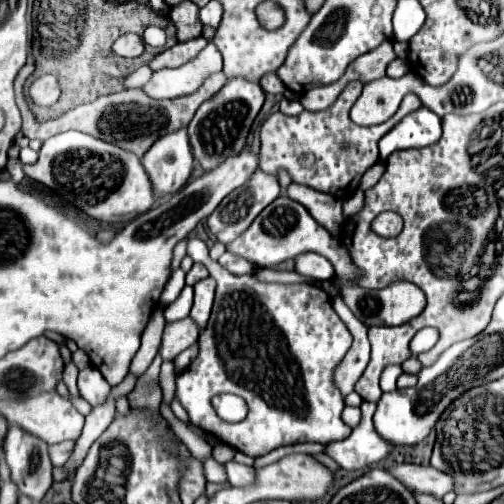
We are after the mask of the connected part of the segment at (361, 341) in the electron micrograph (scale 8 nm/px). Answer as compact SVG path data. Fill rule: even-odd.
M341 296L333 298L333 308L337 316L345 322L349 332L353 334L353 344L345 354L341 366L337 366L335 370L335 384L339 386L341 394L347 396L349 392L355 390L355 384L369 362L368 327L349 310L349 306L343 302Z

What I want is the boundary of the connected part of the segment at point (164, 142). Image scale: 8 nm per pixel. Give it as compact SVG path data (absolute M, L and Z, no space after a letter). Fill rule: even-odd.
M187 128L161 136L143 156L143 166L155 186L155 194L173 194L185 186L193 170L193 148Z

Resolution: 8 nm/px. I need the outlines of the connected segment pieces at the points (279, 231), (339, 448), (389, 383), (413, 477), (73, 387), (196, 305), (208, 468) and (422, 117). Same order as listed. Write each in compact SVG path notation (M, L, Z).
M279 196L275 202L271 202L271 206L267 206L267 210L259 214L259 218L255 218L251 230L245 230L239 238L227 244L227 250L249 260L259 268L275 268L277 264L297 258L303 252L317 252L331 262L337 274L357 274L357 268L353 266L346 248L321 224L317 224L317 220L299 202L287 196Z
M365 400L361 408L363 408L363 420L351 432L351 436L325 446L325 454L331 456L345 470L359 470L359 468L371 466L387 458L393 448L393 446L387 446L387 442L383 442L383 438L379 438L379 434L373 428L371 418L375 414L377 404Z
M387 366L381 374L381 390L383 392L393 392L395 390L395 382L401 376L401 366Z
M397 464L387 468L387 472L417 494L431 494L443 498L451 490L451 478L447 478L447 474L439 474L439 470L431 466Z
M69 362L69 364L65 366L63 380L65 380L67 388L69 388L69 394L71 394L71 396L79 396L79 390L77 390L77 384L75 384L75 382L77 382L77 368L75 368L73 362Z
M205 278L205 280L195 284L195 302L193 302L189 316L197 322L199 330L205 330L205 326L207 326L211 306L213 306L213 292L215 292L215 280L213 278Z
M209 456L203 462L203 474L205 474L205 478L209 482L217 482L217 484L225 484L227 482L227 476L223 474L223 466L213 456Z
M421 106L421 110L407 114L389 134L379 140L381 160L387 160L395 150L431 146L441 138L441 120L437 114Z

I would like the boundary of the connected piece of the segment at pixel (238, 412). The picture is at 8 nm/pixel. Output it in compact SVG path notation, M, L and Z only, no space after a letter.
M219 394L211 402L213 402L217 416L225 422L241 422L247 416L245 400L235 394Z

